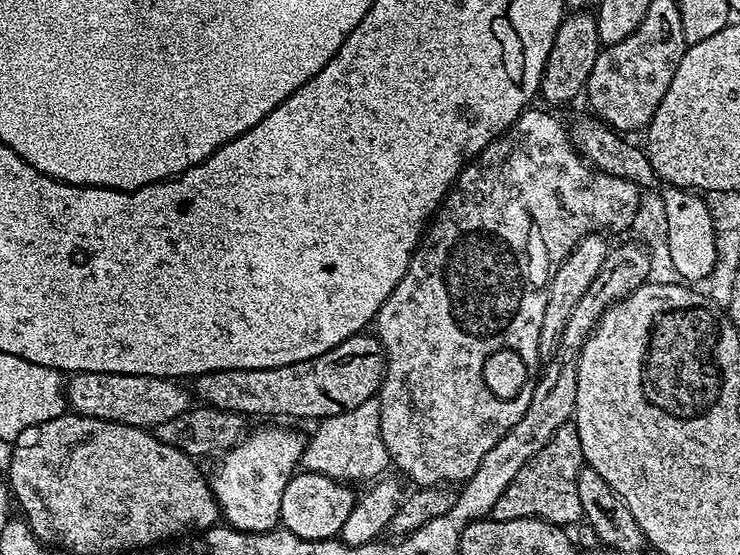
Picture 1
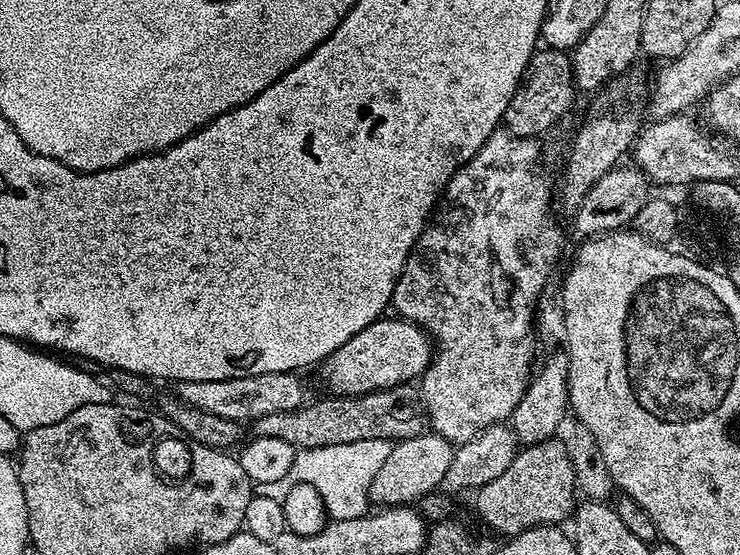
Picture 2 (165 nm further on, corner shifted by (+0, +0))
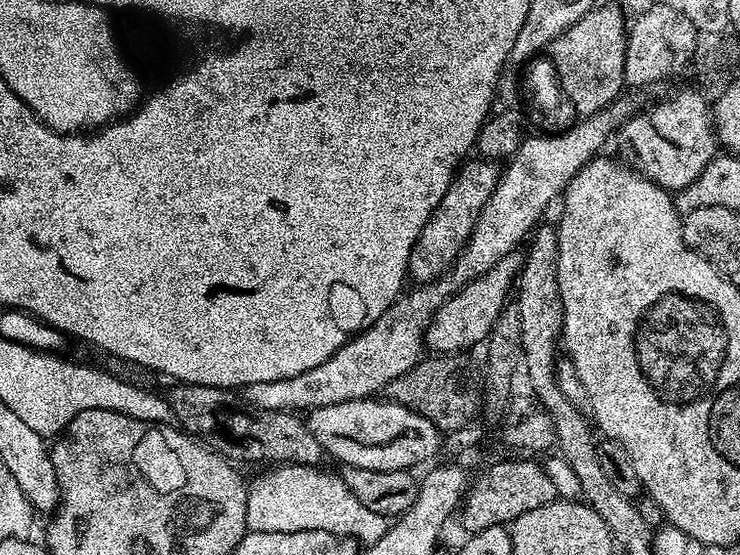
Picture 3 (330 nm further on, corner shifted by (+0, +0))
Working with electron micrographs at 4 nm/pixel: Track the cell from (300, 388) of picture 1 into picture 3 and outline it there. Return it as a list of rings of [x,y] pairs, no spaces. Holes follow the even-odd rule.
[[[517,250],[506,254],[486,274],[477,280],[470,280],[464,287],[451,296],[449,300],[432,315],[428,329],[424,331],[424,343],[432,354],[461,354],[475,344],[483,345],[492,332],[495,323],[503,312],[504,304],[510,299],[510,293],[517,283],[517,277],[524,265],[525,253]]]

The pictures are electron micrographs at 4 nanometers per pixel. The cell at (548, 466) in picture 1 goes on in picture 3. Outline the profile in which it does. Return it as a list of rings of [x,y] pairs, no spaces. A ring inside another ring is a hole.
[[[520,458],[524,460],[504,460],[501,464],[492,464],[488,469],[485,470],[484,473],[481,474],[480,477],[473,479],[471,481],[470,487],[467,489],[466,495],[462,500],[462,516],[464,512],[464,528],[465,533],[471,534],[473,532],[481,532],[482,530],[486,530],[490,526],[508,526],[511,525],[512,521],[518,519],[522,514],[526,514],[529,510],[535,510],[538,506],[546,506],[549,502],[554,499],[557,499],[557,494],[555,492],[554,484],[550,482],[549,475],[546,474],[546,470],[544,469],[543,463],[537,462],[535,464],[535,459],[532,458]]]

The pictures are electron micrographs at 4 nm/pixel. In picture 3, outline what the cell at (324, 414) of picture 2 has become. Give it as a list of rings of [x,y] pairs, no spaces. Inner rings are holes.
[[[452,354],[429,355],[410,370],[406,370],[406,374],[398,374],[394,382],[384,387],[383,395],[389,401],[408,407],[429,419],[441,434],[467,428],[481,411],[481,397],[464,388],[460,381],[460,364],[456,360],[459,359]]]

